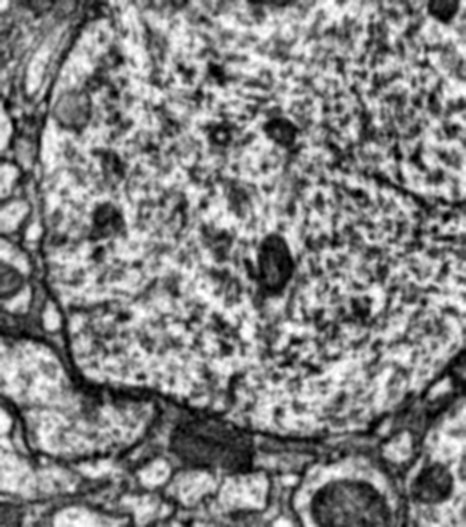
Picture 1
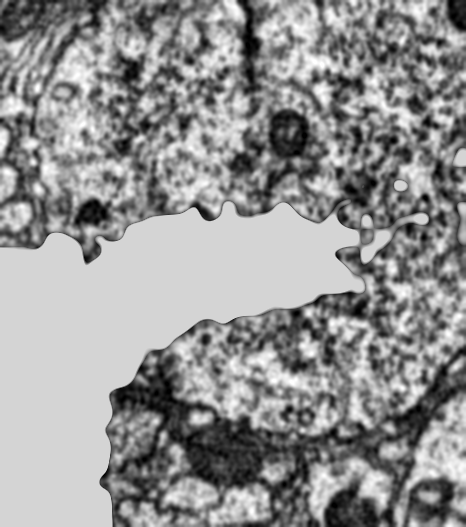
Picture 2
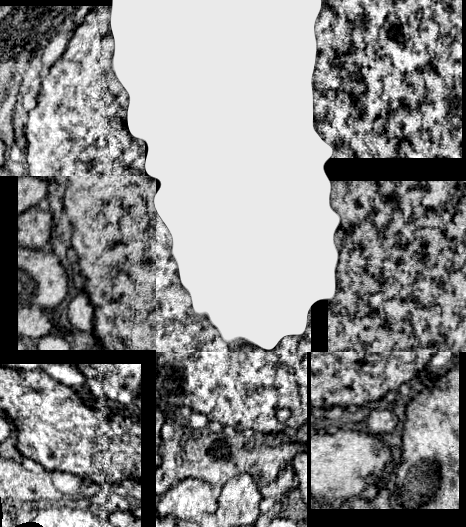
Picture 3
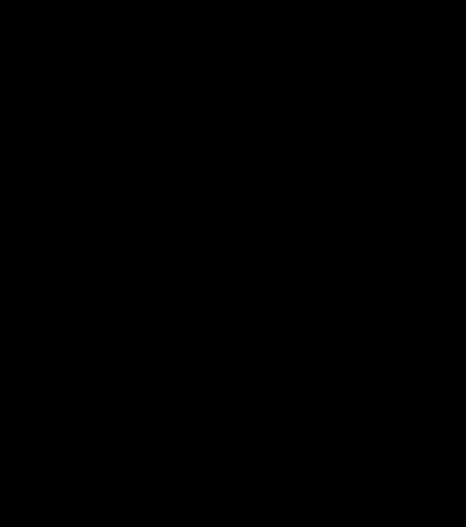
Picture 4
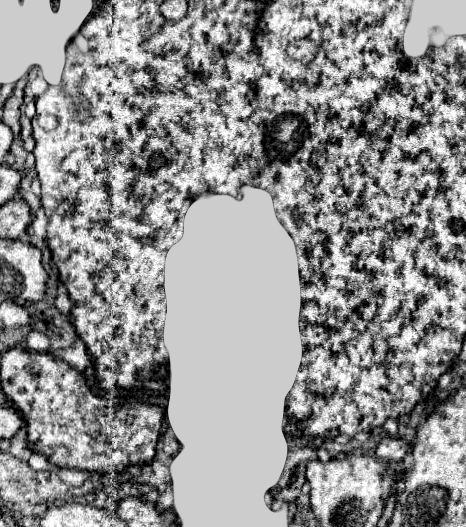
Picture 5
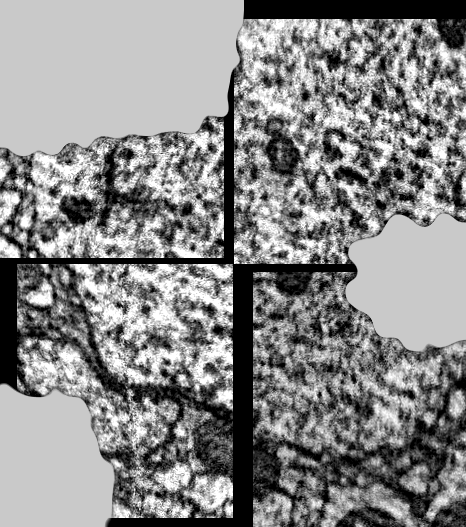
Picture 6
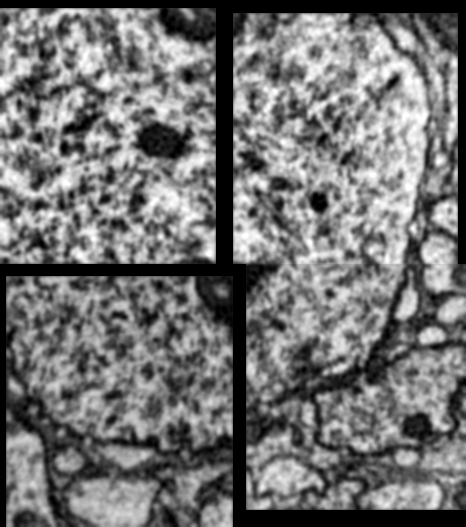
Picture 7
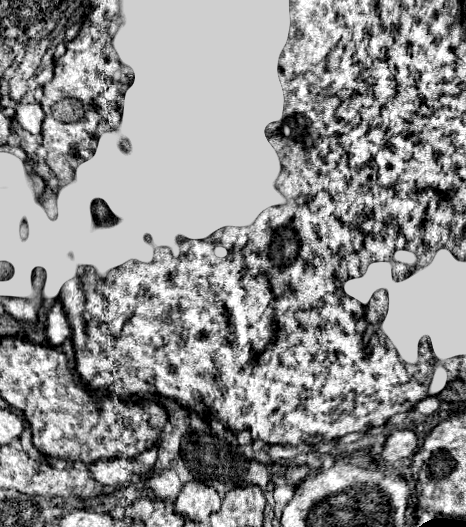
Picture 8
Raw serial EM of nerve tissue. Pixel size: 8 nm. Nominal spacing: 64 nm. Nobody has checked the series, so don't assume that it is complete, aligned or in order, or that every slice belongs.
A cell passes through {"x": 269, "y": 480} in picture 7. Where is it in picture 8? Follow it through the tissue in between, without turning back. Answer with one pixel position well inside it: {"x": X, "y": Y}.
{"x": 195, "y": 500}

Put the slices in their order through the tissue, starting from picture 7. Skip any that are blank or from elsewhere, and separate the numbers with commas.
7, 3, 5, 2, 6, 1, 8

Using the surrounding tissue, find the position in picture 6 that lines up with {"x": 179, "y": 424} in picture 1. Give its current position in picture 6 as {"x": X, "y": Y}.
{"x": 198, "y": 425}

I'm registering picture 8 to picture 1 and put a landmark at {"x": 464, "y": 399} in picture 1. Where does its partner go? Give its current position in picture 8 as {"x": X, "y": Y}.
{"x": 462, "y": 407}

